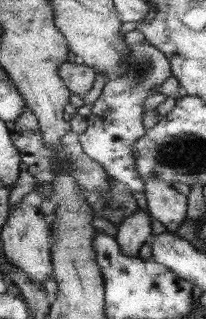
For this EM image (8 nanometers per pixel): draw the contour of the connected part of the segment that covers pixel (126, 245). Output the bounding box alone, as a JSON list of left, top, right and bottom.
[116,209,151,257]

